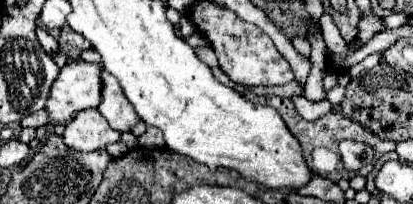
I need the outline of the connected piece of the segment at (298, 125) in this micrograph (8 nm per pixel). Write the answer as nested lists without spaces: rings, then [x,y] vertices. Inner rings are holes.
[[[248,94],[248,98],[256,100],[256,102],[260,102],[260,104],[268,104],[268,106],[272,106],[272,108],[276,108],[278,114],[282,116],[282,120],[286,122],[286,126],[290,128],[292,136],[302,144],[304,158],[306,158],[306,162],[308,162],[308,168],[310,168],[310,170],[316,170],[320,176],[330,178],[330,180],[334,180],[334,182],[338,182],[340,178],[352,178],[352,176],[354,176],[354,172],[344,170],[342,164],[340,164],[340,158],[338,158],[338,142],[342,142],[342,140],[362,140],[362,142],[368,142],[368,144],[374,148],[376,158],[380,158],[384,152],[396,150],[396,142],[378,138],[376,134],[372,134],[370,130],[366,130],[364,126],[360,126],[358,122],[346,118],[346,116],[340,114],[340,112],[328,112],[326,116],[322,116],[322,118],[318,118],[318,120],[314,120],[314,122],[308,122],[308,120],[304,120],[304,118],[296,112],[292,100],[288,100],[288,98],[256,96],[256,94]],[[324,154],[332,154],[332,162],[320,162],[320,158],[322,158]],[[318,166],[320,166],[320,168],[318,168]]]

